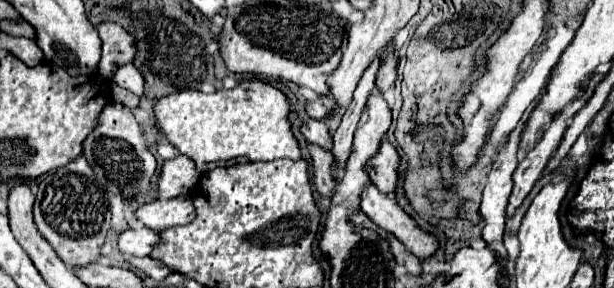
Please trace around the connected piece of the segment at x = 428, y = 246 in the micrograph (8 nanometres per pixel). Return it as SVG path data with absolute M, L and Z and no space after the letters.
M374 185L366 187L362 193L362 211L374 219L378 227L384 231L394 233L394 237L420 261L430 259L438 251L438 239L434 233L424 231L402 207L396 203L396 199L382 195Z

